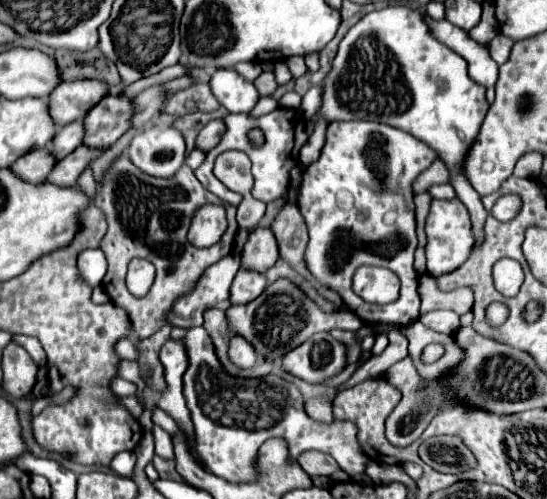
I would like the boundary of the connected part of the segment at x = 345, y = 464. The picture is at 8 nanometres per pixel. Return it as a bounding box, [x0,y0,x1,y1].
[170,328,368,482]

